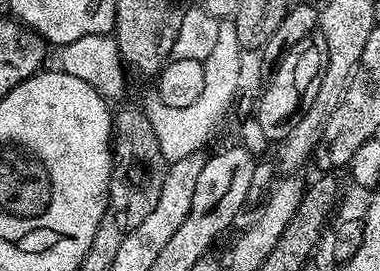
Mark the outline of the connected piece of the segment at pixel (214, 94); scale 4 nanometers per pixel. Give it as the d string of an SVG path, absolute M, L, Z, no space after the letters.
M220 20L217 44L213 46L209 59L202 61L205 70L205 87L201 95L197 95L197 100L189 103L189 107L169 107L158 99L151 99L141 105L141 112L153 127L157 135L157 143L161 143L163 158L168 163L198 154L200 152L198 149L203 149L210 143L219 120L226 115L227 108L231 105L231 92L235 89L235 73L242 71L243 58L245 52L238 45L237 30L233 21Z

